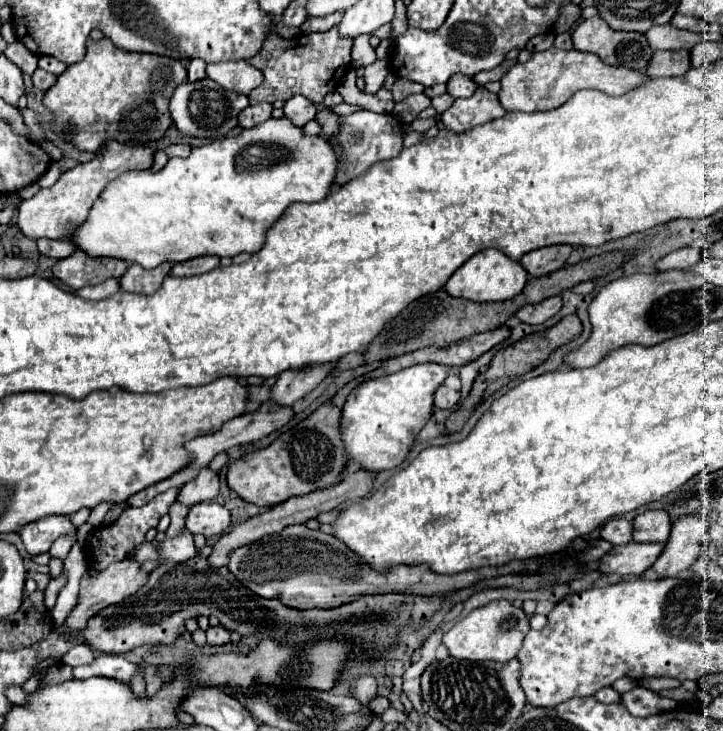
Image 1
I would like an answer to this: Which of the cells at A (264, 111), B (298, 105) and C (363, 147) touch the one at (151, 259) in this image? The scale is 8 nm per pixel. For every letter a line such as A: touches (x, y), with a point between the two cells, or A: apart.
A: touches (258, 125)
B: touches (292, 122)
C: touches (335, 172)

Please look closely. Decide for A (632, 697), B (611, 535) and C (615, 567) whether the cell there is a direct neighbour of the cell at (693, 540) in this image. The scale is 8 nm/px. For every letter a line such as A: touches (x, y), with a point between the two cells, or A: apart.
A: apart
B: apart
C: touches (658, 555)

